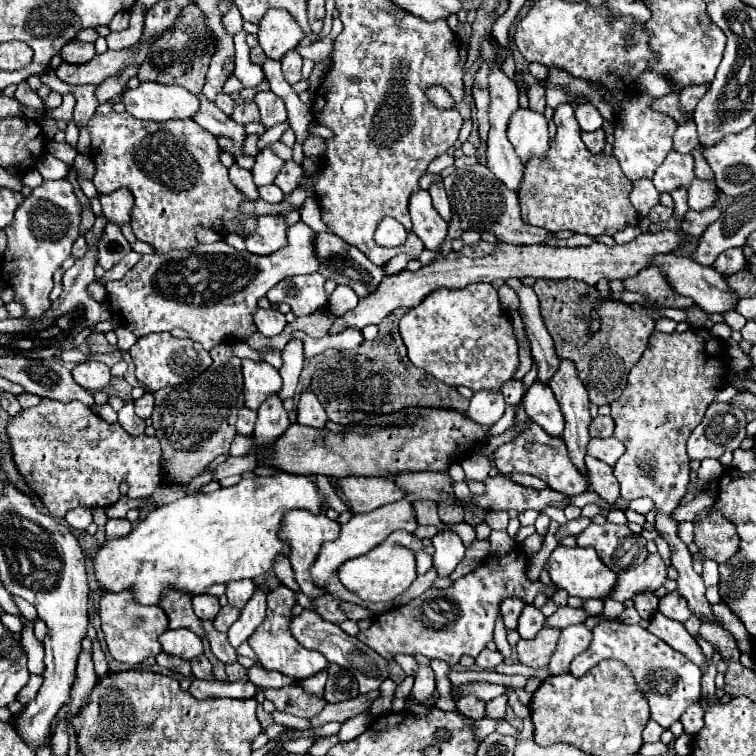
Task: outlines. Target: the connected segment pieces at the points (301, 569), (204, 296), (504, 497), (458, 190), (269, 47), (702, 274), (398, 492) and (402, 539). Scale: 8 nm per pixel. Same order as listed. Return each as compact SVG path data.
M291 510L291 512L287 512L285 518L283 518L283 524L281 524L281 532L279 532L279 534L281 534L281 538L283 538L285 542L289 542L289 546L291 546L291 556L289 556L289 560L291 560L293 572L295 572L295 580L297 580L299 586L301 586L301 592L303 592L305 596L309 596L309 598L319 598L325 590L315 584L315 580L311 578L309 568L311 568L313 562L317 560L317 556L319 556L319 552L321 552L321 544L327 542L327 540L337 540L337 538L339 538L339 524L333 522L333 520L329 520L325 514L315 516L315 514L309 514L307 510Z
M297 222L289 226L289 244L269 256L237 252L231 246L229 256L197 254L191 250L173 250L169 254L145 254L121 280L107 282L105 290L111 314L119 326L125 326L137 338L153 332L169 332L173 328L183 328L191 332L191 338L199 342L205 350L211 350L221 342L245 340L247 336L257 332L257 328L253 326L253 314L257 310L259 298L263 298L269 288L273 288L283 278L291 278L297 274L313 274L319 270L321 262L317 260L317 252L313 250L313 234L315 232L307 224Z
M497 474L495 478L487 478L485 480L485 488L487 492L483 496L475 496L475 500L479 502L479 506L483 510L537 510L543 512L543 508L553 506L559 510L565 510L571 504L571 498L555 492L551 488L545 490L535 490L535 488L525 488L519 486L511 480L507 480L505 476Z
M475 164L469 168L457 168L451 176L443 178L445 190L449 194L451 202L451 222L449 222L449 240L459 238L465 230L475 230L475 232L493 232L497 240L505 244L541 244L549 236L547 230L535 228L525 224L519 218L519 202L517 194L509 190L495 174L483 166Z
M269 10L259 22L259 46L267 58L279 60L285 52L293 50L303 40L303 30L287 14L287 10Z
M661 254L653 260L653 266L659 266L661 272L665 274L665 278L669 280L669 284L683 296L689 296L695 300L695 304L699 304L705 312L713 314L713 312L719 312L719 314L725 314L729 310L735 310L739 298L737 294L729 288L729 284L725 282L725 278L721 274L717 274L713 268L707 268L707 266L701 266L697 262L693 262L691 258L685 258L685 256L677 256L677 254Z
M351 476L351 478L341 478L339 490L347 496L351 502L353 512L371 512L379 506L391 504L405 498L405 490L395 486L389 478L371 478L371 476Z
M397 530L397 532L389 534L385 542L381 542L367 554L341 564L339 580L347 590L351 590L353 594L357 594L363 600L391 602L395 596L399 596L403 590L407 590L413 584L413 580L417 578L417 572L415 572L417 550L423 550L423 542L409 532Z

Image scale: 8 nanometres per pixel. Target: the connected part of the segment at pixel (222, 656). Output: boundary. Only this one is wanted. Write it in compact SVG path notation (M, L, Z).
M203 622L203 628L205 628L205 632L207 632L207 640L211 642L211 650L213 650L213 654L217 656L217 660L221 660L223 664L233 664L233 662L237 662L237 652L229 646L227 634L217 632L211 622Z

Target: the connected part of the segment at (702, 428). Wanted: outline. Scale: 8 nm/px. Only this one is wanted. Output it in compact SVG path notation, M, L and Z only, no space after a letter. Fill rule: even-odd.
M713 402L687 440L689 458L721 458L725 450L737 450L741 440L747 438L745 426L747 418L741 408L731 402Z

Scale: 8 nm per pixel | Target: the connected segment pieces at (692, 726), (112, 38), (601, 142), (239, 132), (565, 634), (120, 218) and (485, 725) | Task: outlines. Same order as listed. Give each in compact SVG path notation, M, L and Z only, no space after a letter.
M699 702L691 704L685 710L685 714L681 716L681 724L685 728L685 734L691 736L691 738L701 730L701 726L703 726L703 708L699 706Z
M135 4L131 8L131 24L129 24L129 28L127 30L121 30L121 32L111 32L107 36L109 50L125 50L125 48L131 48L141 38L143 20L145 20L145 12L141 8L137 10L137 4Z
M595 130L595 132L581 132L581 138L583 138L585 146L587 146L593 154L601 152L603 146L605 146L605 134L603 134L603 130Z
M197 94L197 98L199 98L199 112L193 116L193 120L201 128L205 128L207 132L211 132L215 136L227 136L235 144L241 144L247 138L243 126L233 122L231 116L223 114L211 100L207 100L203 94Z
M577 624L577 626L567 626L561 632L557 650L549 662L551 674L565 674L569 672L569 664L571 660L581 654L583 650L589 648L589 642L593 638L593 632L585 626L585 624Z
M119 188L113 194L101 194L101 208L109 222L125 224L131 220L133 210L133 194L127 188Z
M483 718L483 720L473 720L475 724L477 724L477 728L481 728L481 730L477 730L479 732L479 738L483 740L485 736L489 736L489 732L495 732L495 728L497 728L497 720L491 720L491 718Z

